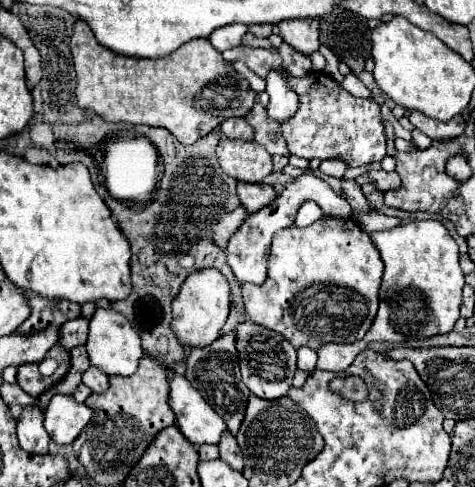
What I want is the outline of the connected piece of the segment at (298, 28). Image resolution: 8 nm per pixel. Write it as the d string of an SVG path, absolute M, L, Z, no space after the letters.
M287 19L279 23L281 39L293 49L311 55L319 49L319 19Z

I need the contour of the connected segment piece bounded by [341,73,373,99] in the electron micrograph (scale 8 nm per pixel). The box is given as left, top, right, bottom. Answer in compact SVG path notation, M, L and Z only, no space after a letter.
M349 73L343 81L341 81L341 87L347 91L347 93L351 93L351 95L355 95L355 97L363 97L363 99L367 99L367 97L373 97L371 95L371 91L353 75L353 73Z

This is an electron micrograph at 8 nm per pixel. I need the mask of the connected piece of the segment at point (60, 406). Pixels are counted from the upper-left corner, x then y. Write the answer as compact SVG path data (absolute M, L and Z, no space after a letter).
M53 395L45 409L45 429L59 445L73 443L83 427L91 421L93 409L77 403L73 395Z

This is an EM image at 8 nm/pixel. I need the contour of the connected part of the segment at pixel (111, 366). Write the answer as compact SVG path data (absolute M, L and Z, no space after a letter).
M99 307L89 323L87 353L89 353L91 365L99 367L107 375L133 375L139 365L139 359L143 357L143 347L141 347L141 337L137 337L137 331L133 331L125 315L109 307Z

